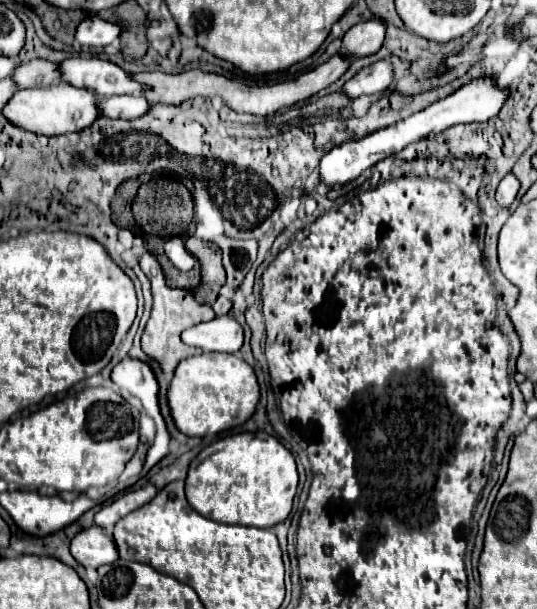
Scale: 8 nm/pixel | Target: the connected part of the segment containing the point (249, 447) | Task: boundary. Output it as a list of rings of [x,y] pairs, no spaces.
[[[239,432],[213,442],[193,458],[193,462],[189,464],[189,474],[185,478],[185,492],[189,504],[209,520],[221,524],[273,528],[289,516],[297,492],[297,482],[299,474],[295,458],[275,436],[267,432]]]

